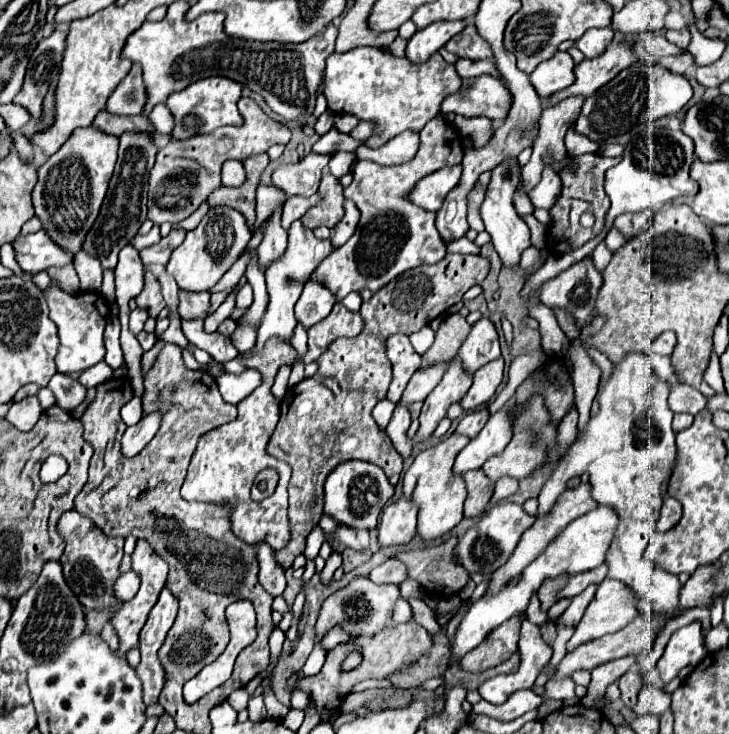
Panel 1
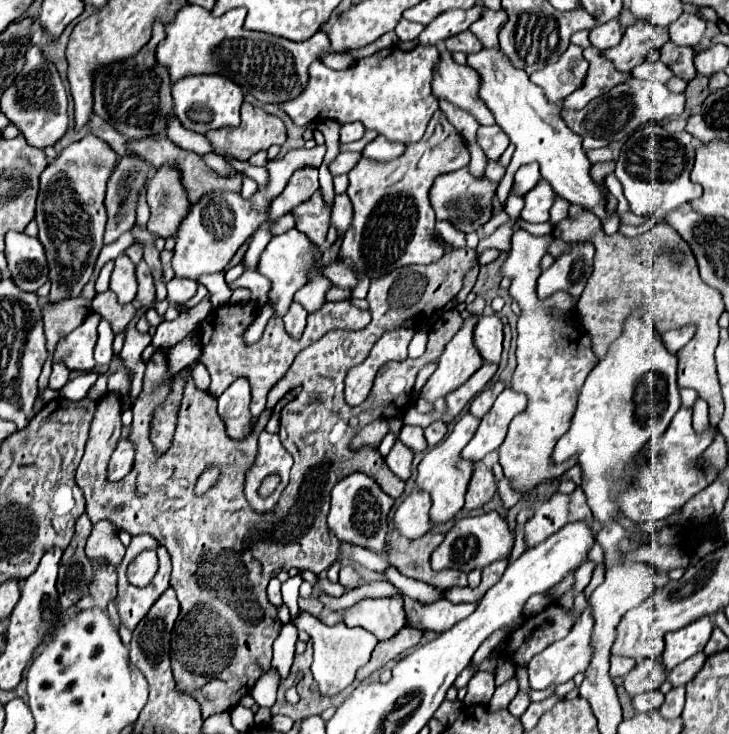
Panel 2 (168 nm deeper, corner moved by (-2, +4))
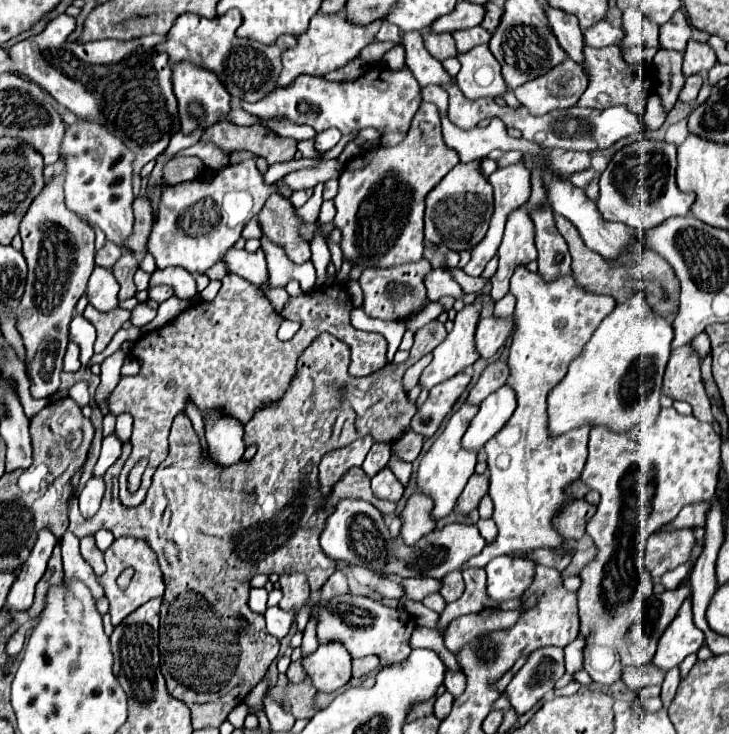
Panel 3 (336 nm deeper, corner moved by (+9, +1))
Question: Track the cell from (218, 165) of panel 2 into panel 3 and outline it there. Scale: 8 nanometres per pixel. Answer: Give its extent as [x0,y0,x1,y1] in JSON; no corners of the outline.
[164,157,204,185]

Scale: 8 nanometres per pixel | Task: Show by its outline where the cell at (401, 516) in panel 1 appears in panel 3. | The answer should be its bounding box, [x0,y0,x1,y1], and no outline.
[400,491,434,545]

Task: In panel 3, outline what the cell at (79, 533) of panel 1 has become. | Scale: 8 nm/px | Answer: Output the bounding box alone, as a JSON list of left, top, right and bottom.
[28,543,64,617]

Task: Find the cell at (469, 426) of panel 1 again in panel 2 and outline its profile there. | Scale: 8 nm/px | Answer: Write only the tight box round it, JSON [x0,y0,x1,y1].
[469,380,505,418]

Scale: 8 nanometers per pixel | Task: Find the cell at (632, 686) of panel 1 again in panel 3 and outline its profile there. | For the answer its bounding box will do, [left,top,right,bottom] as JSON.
[622,663,664,691]

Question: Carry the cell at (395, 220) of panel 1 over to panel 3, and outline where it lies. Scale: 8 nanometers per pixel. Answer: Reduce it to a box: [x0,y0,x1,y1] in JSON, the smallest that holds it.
[334,103,460,267]

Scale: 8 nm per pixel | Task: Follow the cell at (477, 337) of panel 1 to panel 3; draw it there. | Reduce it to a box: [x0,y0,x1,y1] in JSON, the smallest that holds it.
[476,317,512,359]

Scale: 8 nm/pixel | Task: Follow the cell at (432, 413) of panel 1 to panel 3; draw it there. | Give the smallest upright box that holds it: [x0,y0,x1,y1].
[418,301,480,389]

